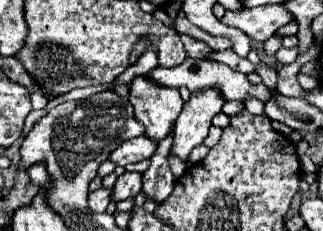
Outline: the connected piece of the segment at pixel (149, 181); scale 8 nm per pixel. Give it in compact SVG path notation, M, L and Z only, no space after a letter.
M171 130L168 136L158 143L157 151L151 159L151 167L143 173L143 193L147 195L147 199L153 199L157 203L163 203L175 185L175 177L167 165L167 155L172 142L173 131Z

